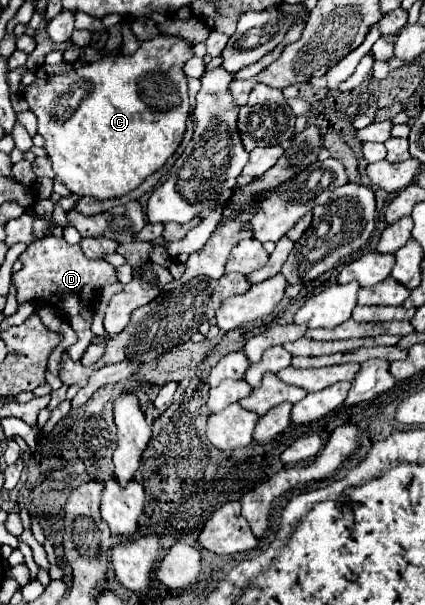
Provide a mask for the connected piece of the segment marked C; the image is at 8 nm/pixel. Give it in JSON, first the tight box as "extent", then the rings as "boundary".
{"extent":[22,36,194,200],"boundary":[[[158,36],[158,38],[152,38],[152,40],[140,40],[140,48],[134,52],[134,54],[118,54],[116,56],[116,50],[106,50],[102,48],[102,60],[96,60],[96,62],[84,62],[84,60],[76,60],[76,62],[62,62],[62,64],[56,64],[56,66],[50,66],[50,64],[42,64],[38,70],[36,70],[36,80],[24,88],[22,96],[24,100],[28,102],[28,110],[32,110],[38,118],[38,134],[44,138],[44,148],[52,160],[52,168],[54,168],[54,174],[56,178],[66,184],[66,188],[74,194],[80,194],[80,196],[94,196],[98,200],[106,200],[106,198],[118,198],[118,196],[124,196],[128,192],[132,192],[134,188],[138,188],[142,184],[142,180],[150,174],[154,174],[158,168],[162,168],[166,164],[166,160],[176,152],[176,148],[180,146],[182,142],[182,136],[186,132],[186,120],[188,120],[188,80],[186,80],[186,74],[182,70],[182,66],[186,64],[186,60],[190,56],[194,56],[194,50],[192,46],[182,40],[182,38],[174,38],[174,36]]]}

